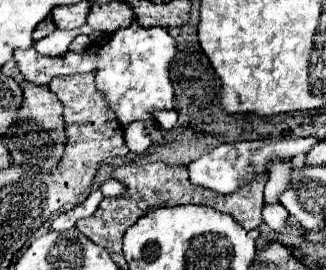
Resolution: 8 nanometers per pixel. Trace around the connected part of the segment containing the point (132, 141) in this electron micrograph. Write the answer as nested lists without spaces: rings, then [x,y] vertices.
[[[130,124],[130,126],[126,126],[124,128],[124,138],[126,138],[126,146],[134,154],[142,154],[150,146],[150,138],[146,136],[142,124]]]

